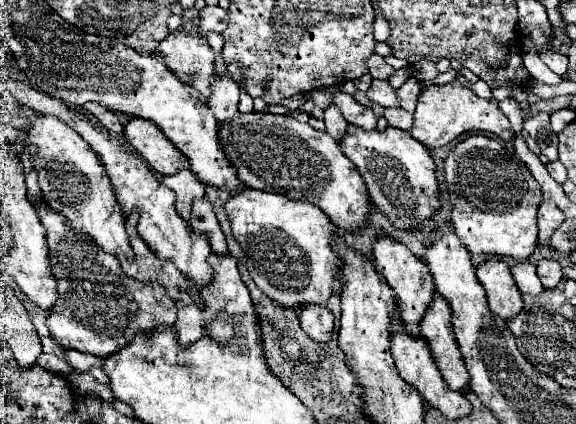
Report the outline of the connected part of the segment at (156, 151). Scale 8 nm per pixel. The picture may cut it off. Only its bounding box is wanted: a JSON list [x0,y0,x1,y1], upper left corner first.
[123,117,189,175]

